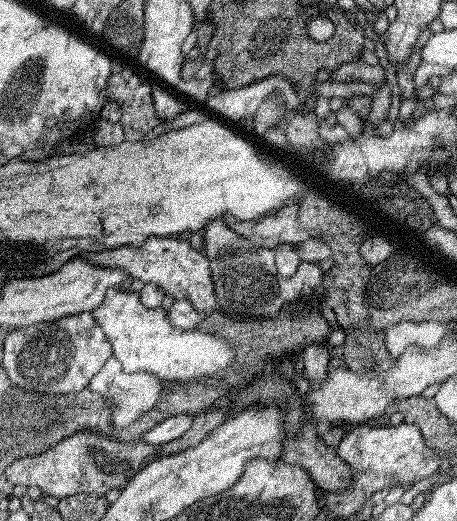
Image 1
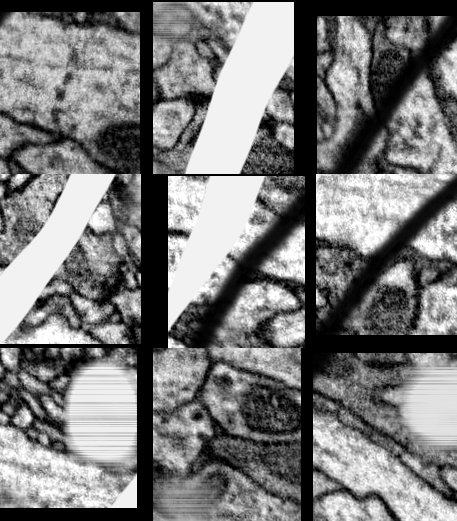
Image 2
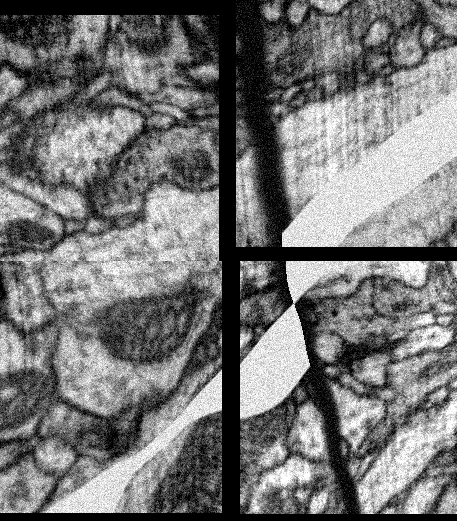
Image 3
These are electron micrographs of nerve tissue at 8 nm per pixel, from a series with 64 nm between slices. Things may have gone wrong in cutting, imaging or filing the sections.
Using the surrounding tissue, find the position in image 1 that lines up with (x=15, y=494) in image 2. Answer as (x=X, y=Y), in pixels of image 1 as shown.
(x=430, y=184)

